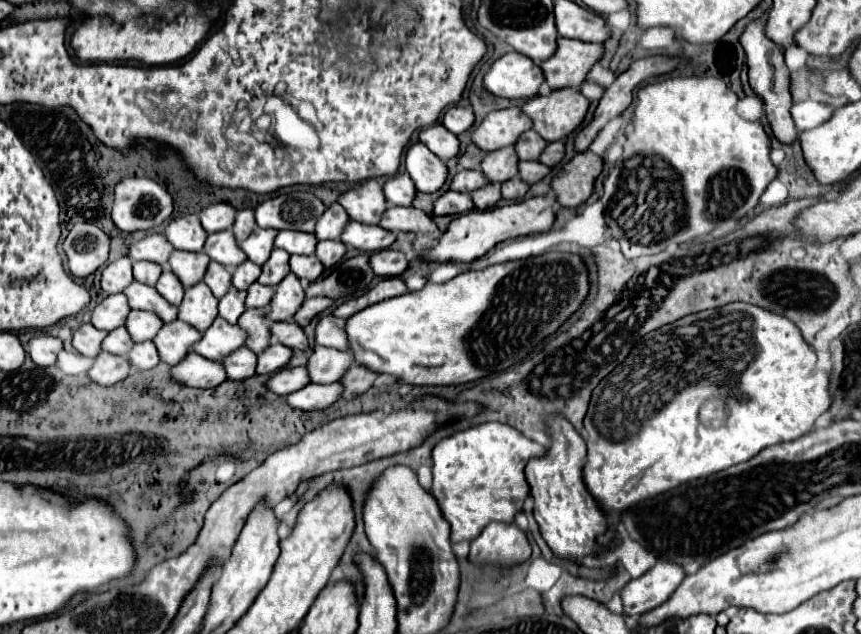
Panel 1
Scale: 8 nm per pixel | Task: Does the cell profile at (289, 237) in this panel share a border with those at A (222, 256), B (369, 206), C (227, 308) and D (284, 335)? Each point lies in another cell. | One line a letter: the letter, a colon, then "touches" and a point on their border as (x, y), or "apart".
A: apart
B: apart
C: apart
D: apart

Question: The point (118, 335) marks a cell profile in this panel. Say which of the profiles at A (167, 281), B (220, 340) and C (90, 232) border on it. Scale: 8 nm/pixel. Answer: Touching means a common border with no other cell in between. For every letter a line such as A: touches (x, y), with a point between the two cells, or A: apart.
A: apart
B: apart
C: apart

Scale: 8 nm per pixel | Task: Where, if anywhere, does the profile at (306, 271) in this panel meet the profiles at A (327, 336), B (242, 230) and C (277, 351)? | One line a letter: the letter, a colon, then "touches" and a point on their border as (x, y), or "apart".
A: apart
B: apart
C: apart

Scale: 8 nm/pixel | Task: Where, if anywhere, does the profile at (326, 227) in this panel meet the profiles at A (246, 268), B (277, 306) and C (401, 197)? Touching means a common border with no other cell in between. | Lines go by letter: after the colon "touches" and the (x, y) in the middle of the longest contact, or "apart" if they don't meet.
A: apart
B: apart
C: apart

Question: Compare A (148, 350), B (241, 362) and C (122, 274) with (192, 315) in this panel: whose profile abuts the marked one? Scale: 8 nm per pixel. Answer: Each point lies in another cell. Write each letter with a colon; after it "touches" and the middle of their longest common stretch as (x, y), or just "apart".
A: apart
B: apart
C: apart

